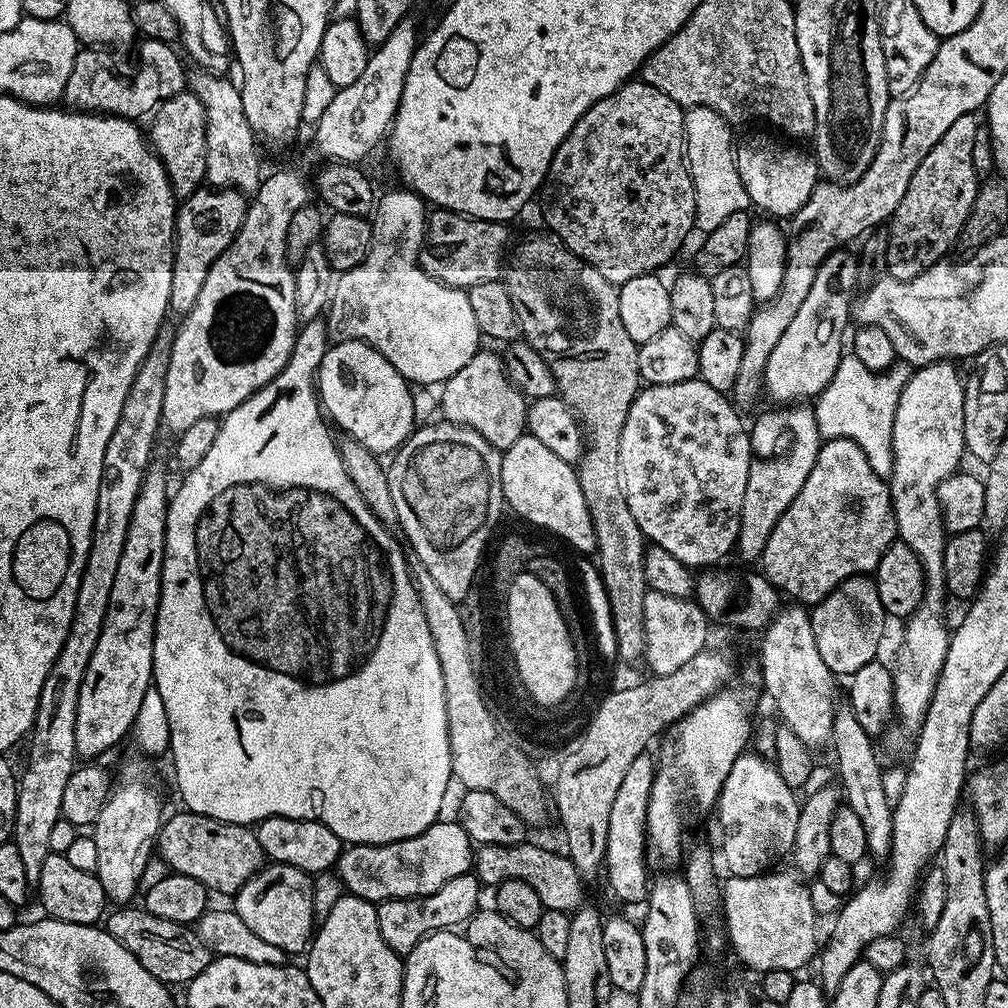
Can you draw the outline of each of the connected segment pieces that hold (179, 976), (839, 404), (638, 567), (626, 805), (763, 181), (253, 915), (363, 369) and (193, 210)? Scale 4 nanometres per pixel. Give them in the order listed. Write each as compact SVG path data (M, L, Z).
M143 906L132 907L117 907L116 913L107 917L106 930L114 939L122 942L122 946L126 946L126 950L130 950L142 962L142 966L154 974L154 978L169 986L187 986L194 978L198 978L198 974L202 974L202 970L206 970L206 966L210 966L214 953L195 927L166 922L166 918L150 914Z
M841 355L834 378L830 378L814 404L821 437L848 436L858 442L876 472L887 473L892 467L894 414L909 375L909 369L900 362L885 371L872 372L856 356Z
M547 230L541 232L532 232L529 236L524 236L511 249L510 255L506 260L506 267L502 272L502 279L508 286L510 298L514 301L514 310L516 311L516 322L518 332L521 337L530 347L540 352L541 358L545 360L546 366L549 367L556 383L556 392L561 400L572 409L576 423L579 424L581 433L584 438L584 450L578 461L578 475L580 477L580 485L582 486L582 494L588 503L592 525L596 534L596 546L594 549L595 555L600 555L598 559L598 567L601 578L604 580L605 590L609 594L610 610L612 611L613 630L616 631L617 646L619 655L624 658L632 658L628 656L643 657L644 654L644 619L642 618L642 602L646 585L644 582L644 554L646 551L646 539L640 532L638 522L634 518L634 514L630 514L630 506L626 502L626 490L622 486L622 458L620 457L620 439L622 438L622 426L626 422L626 414L630 410L630 406L634 402L637 392L642 387L640 379L640 367L638 366L638 354L640 349L634 342L634 338L630 338L630 334L626 334L626 326L622 326L622 316L618 310L618 302L620 301L620 293L617 285L612 284L598 271L593 264L587 264L582 258L578 258L571 252L564 242L557 236L553 236Z
M645 754L634 758L622 777L622 786L618 786L618 798L614 798L614 810L610 810L610 830L608 831L608 845L604 851L603 867L608 868L608 884L614 895L625 900L628 904L647 901L650 891L646 882L646 837L644 823L650 790L654 786L654 778L658 767L655 759Z
M754 138L746 141L741 147L737 147L736 153L736 169L739 177L742 178L743 185L746 186L749 201L755 204L766 213L772 215L769 217L783 220L788 216L793 217L797 210L801 208L809 200L810 194L816 188L820 180L819 163L811 156L788 148L774 140L768 138Z
M269 863L243 884L234 897L234 911L258 938L274 942L285 954L303 953L318 927L312 893L313 877L289 864Z
M340 338L324 351L318 369L319 401L327 415L332 415L351 439L365 444L371 452L391 453L403 443L414 424L412 394L409 381L364 340Z
M201 186L183 197L176 210L176 238L172 250L172 281L168 302L171 311L176 311L180 318L194 306L202 290L202 282L206 282L206 274L210 274L210 266L214 266L230 242L234 242L244 215L248 213L245 193L231 186L221 189L221 192L211 192L208 186Z

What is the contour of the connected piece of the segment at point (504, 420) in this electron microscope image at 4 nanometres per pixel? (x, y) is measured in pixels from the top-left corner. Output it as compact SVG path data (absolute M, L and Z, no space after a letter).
M487 350L476 352L458 374L444 381L438 392L438 412L447 423L474 430L482 434L490 446L501 450L514 446L526 432L526 397L506 373L505 361Z

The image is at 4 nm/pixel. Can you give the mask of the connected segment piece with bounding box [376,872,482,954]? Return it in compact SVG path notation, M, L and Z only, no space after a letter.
M467 872L458 878L450 878L450 882L446 882L446 886L438 886L434 894L379 901L376 904L378 930L382 930L382 938L386 938L392 949L407 954L418 941L430 933L456 930L467 924L481 907L480 891L482 885L479 878L472 872Z

